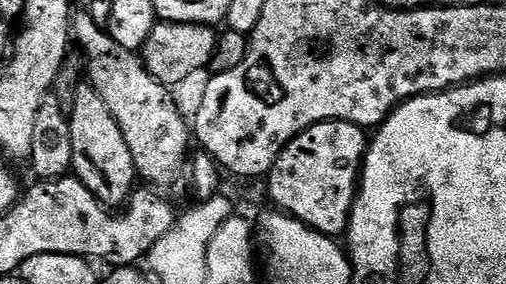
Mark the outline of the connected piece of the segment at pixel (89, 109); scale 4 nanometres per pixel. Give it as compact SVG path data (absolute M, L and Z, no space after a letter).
M83 84L72 98L72 110L68 114L70 124L70 144L74 148L72 174L103 206L120 208L132 197L138 186L138 175L134 156L130 156L130 147L126 145L126 136L118 128L118 120L106 108L106 100L90 84Z

